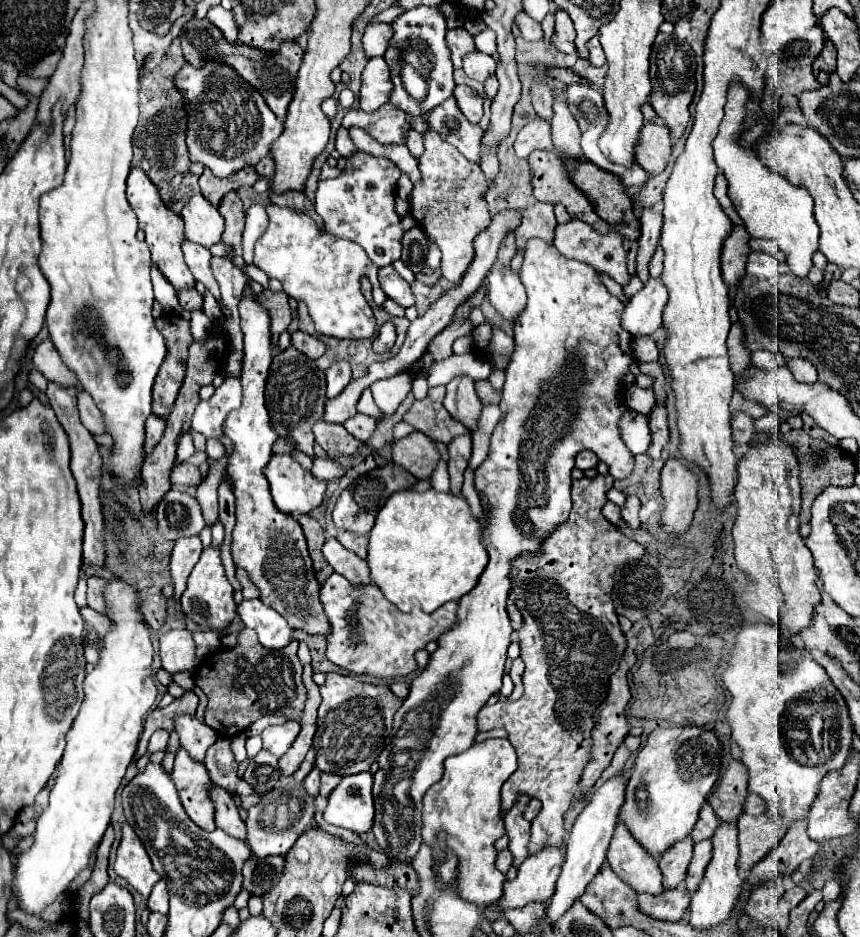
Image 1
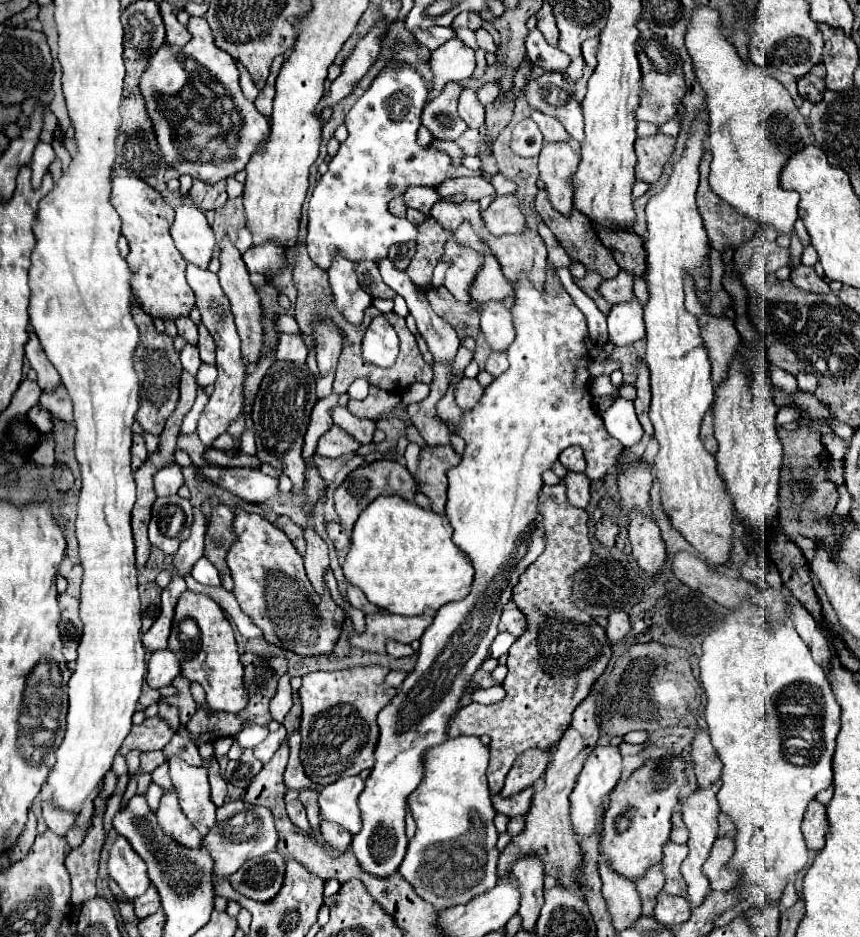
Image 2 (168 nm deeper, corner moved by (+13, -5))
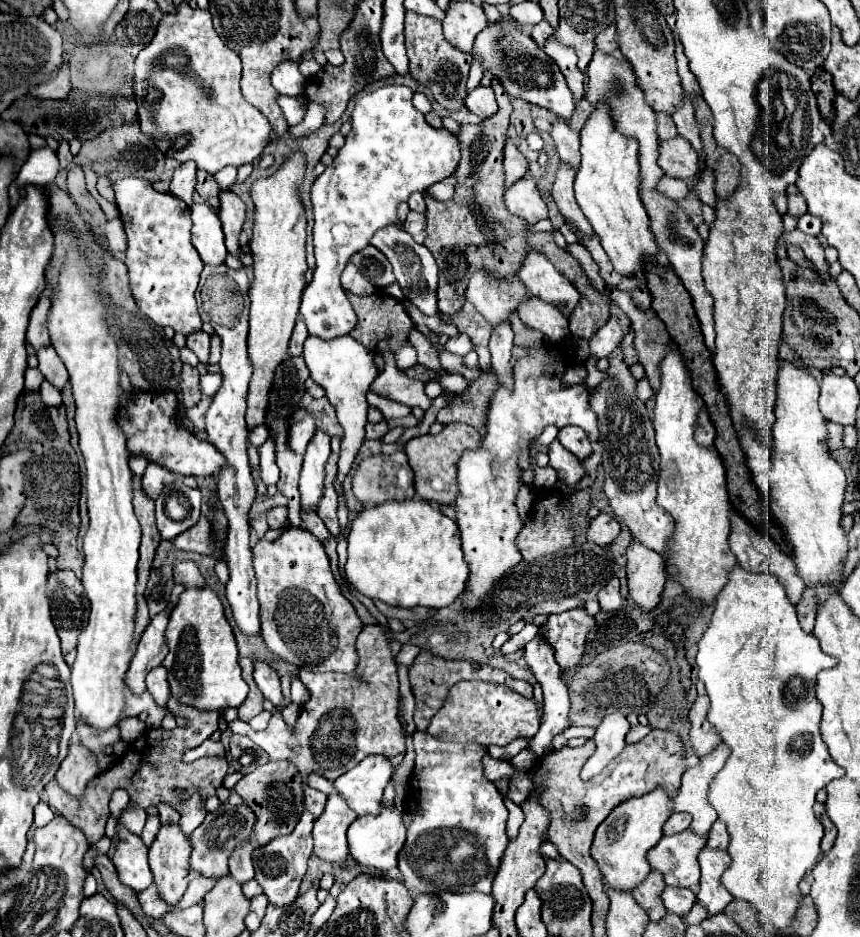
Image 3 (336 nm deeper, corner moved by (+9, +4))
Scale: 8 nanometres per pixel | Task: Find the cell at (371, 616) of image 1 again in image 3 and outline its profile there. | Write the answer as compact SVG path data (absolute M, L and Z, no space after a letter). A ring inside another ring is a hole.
M317 430L307 446L301 480L299 480L301 508L305 512L317 512L319 500L323 498L323 490L325 490L325 462L329 460L329 456L331 456L329 436Z

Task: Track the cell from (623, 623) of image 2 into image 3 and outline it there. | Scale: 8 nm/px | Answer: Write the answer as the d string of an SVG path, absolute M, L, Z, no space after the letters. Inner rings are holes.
M611 578L607 586L599 592L599 604L605 612L617 612L623 608L623 596L619 592L619 580Z

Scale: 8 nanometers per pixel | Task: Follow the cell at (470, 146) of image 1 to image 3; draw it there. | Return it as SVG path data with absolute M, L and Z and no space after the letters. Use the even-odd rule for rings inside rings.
M407 12L405 14L405 44L407 44L407 56L409 56L409 72L417 72L419 80L431 90L433 98L451 112L457 112L463 108L463 100L467 94L467 74L471 66L471 56L455 50L441 32L441 22Z

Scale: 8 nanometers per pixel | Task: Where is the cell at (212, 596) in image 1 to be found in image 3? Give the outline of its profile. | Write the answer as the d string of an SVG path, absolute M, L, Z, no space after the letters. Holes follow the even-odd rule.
M209 586L201 590L187 588L179 596L179 604L175 606L169 618L165 636L169 644L169 654L165 656L163 664L169 670L171 694L177 696L179 702L191 704L199 710L217 710L217 712L227 706L237 708L243 704L249 686L243 680L241 668L237 664L239 652L235 634L225 618L221 600Z

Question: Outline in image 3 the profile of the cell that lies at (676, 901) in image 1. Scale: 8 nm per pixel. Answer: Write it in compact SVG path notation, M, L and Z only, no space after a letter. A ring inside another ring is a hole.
M667 886L661 894L663 904L667 908L667 912L673 912L677 916L687 916L693 908L693 904L697 902L695 894L689 888L671 888Z

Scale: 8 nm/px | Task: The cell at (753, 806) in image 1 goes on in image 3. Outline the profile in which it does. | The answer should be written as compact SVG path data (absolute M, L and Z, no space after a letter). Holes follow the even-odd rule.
M719 820L711 826L709 838L707 838L707 846L709 848L721 848L721 850L725 850L729 846L729 834L725 830L725 824L721 824Z

